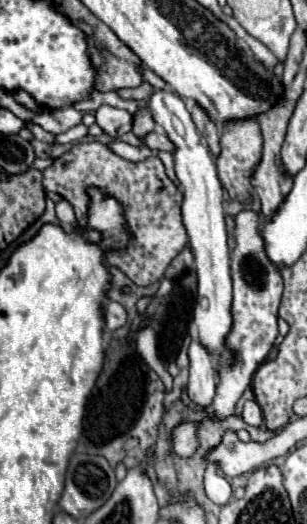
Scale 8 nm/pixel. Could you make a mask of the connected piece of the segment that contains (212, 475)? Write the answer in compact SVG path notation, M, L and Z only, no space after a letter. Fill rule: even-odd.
M209 464L204 474L204 490L206 495L216 504L225 505L233 495L229 482L217 482L218 466Z

